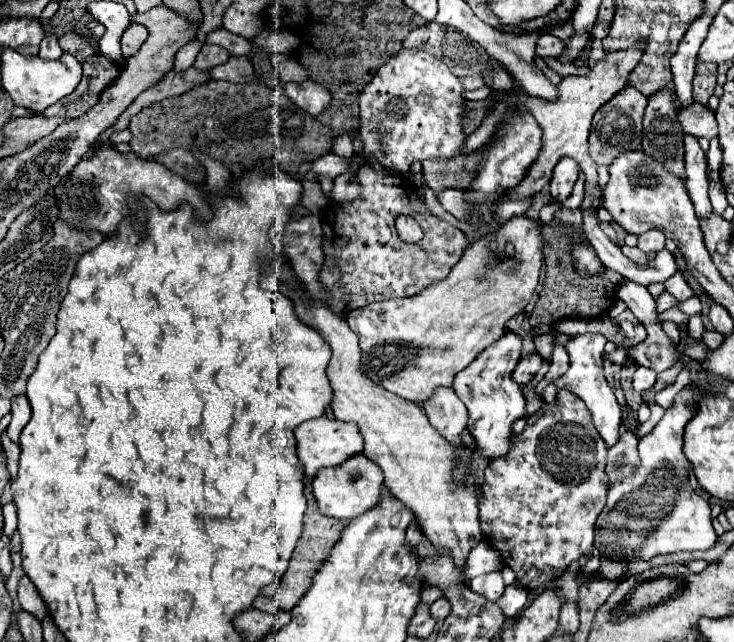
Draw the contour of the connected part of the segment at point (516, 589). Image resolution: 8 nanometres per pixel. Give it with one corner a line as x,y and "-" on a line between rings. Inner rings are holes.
511,584
505,588
503,596
497,600
497,606
501,608
501,612
505,612
507,618
515,618
527,604
527,596
529,592
525,588
521,588
521,584

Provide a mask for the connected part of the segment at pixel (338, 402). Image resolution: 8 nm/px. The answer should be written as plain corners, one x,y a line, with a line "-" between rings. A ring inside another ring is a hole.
271,272
261,278
261,286
271,292
283,292
291,296
297,304
297,316
315,328
331,346
333,356
327,366
327,378
333,388
331,408
335,418
359,426
359,432
365,438
363,454
383,470
385,488
415,514
423,532
433,540
433,546
439,552
447,548
455,564
463,568
465,558
469,556
471,548
483,538
483,532
479,526
475,482
469,480
467,484
455,484
451,476
455,446
445,442
439,432
433,430
423,408
409,400
403,400
397,394
387,392
361,372
357,336
341,316
329,312
329,308
315,298
311,298
313,308
305,308
299,300
299,294
293,292
283,278
273,276

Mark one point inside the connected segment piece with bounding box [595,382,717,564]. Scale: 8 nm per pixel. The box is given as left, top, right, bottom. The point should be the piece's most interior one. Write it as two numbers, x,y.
656,512

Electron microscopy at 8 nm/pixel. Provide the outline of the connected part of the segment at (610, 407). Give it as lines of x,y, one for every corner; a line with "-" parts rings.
577,334
573,336
573,340
569,340
567,352
571,358
571,366
569,370
560,378
554,381
555,386
565,386
569,388
573,394
577,394
585,406
589,408
589,412
593,414
593,424
599,430
601,438
607,442
607,446
613,446
619,440
619,426
621,426
621,408
603,376
603,348
607,344
607,338
603,334

